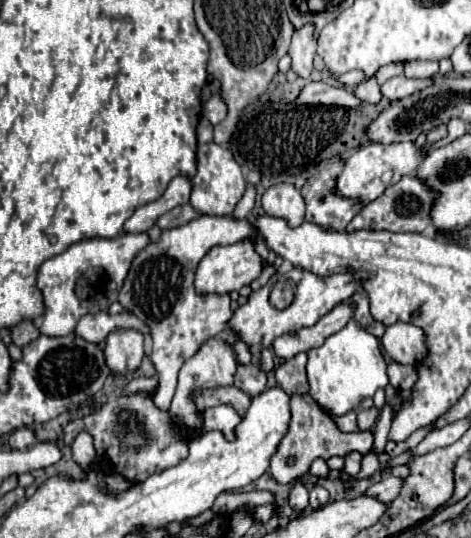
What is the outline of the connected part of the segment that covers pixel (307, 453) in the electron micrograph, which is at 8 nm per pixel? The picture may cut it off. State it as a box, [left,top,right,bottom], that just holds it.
[273,394,373,484]

